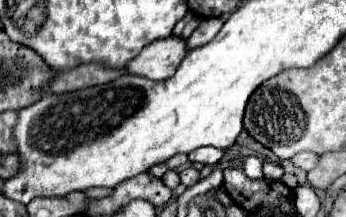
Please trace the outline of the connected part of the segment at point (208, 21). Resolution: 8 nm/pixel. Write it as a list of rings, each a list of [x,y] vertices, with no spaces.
[[[205,18],[205,20],[197,26],[197,30],[187,38],[189,50],[207,44],[207,42],[221,30],[221,26],[223,26],[223,20],[221,20],[221,18]]]

